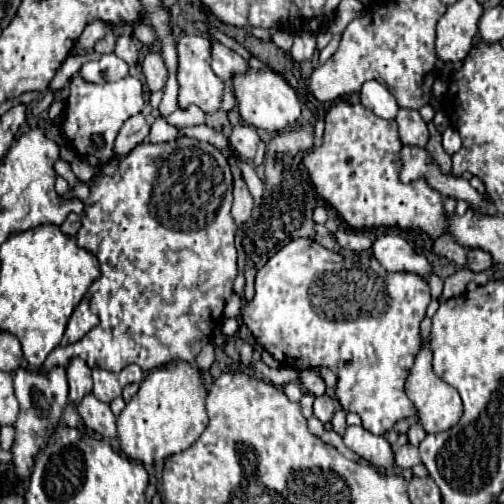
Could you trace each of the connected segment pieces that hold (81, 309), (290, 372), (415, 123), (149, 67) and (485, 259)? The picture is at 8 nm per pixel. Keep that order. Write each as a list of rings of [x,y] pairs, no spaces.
[[[83,298],[81,304],[73,310],[73,314],[71,314],[71,318],[69,318],[69,324],[67,324],[65,336],[63,336],[63,340],[61,340],[61,346],[75,344],[75,342],[81,340],[97,322],[99,322],[99,318],[89,310],[87,298]]]
[[[265,362],[263,364],[253,364],[257,374],[263,374],[267,380],[271,380],[275,386],[283,386],[298,379],[298,372],[294,368],[269,368]]]
[[[401,108],[395,120],[399,124],[399,138],[405,146],[425,148],[425,144],[429,140],[429,130],[427,130],[427,124],[417,110]]]
[[[149,52],[147,58],[143,60],[143,74],[145,74],[145,82],[149,86],[151,92],[163,90],[165,82],[167,82],[167,68],[163,64],[163,58],[159,56],[159,52]]]
[[[469,248],[467,250],[467,268],[471,272],[483,272],[487,268],[491,268],[493,260],[491,260],[491,254],[479,250],[479,248]]]

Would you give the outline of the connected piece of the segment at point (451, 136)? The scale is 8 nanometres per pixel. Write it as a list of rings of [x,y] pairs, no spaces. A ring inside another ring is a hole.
[[[449,127],[442,133],[442,145],[449,155],[454,155],[460,150],[462,142],[455,128]]]

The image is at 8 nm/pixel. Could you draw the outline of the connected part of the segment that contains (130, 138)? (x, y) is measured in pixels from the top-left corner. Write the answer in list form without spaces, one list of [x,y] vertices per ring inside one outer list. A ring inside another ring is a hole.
[[[143,114],[131,116],[123,124],[123,128],[121,128],[121,132],[119,132],[117,140],[115,140],[115,154],[131,152],[147,134],[149,134],[149,124],[145,122]]]

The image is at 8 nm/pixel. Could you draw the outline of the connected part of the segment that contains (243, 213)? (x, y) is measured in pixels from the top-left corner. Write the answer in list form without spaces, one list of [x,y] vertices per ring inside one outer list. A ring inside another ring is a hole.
[[[241,176],[235,178],[235,188],[233,188],[233,194],[235,194],[235,202],[233,202],[233,218],[235,222],[241,226],[243,222],[247,222],[247,218],[251,218],[251,210],[253,210],[253,198],[249,194],[249,188],[245,184],[245,180]]]

